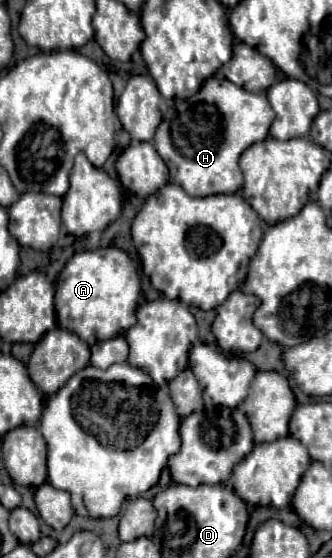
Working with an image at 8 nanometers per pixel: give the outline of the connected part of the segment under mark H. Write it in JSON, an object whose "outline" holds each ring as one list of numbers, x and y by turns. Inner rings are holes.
{"outline":[[210,77,196,95,198,121,186,125,186,133,164,131,164,125,156,131,156,149,170,169,170,177,192,193,192,197,206,197,208,193,236,193,242,187,242,173,238,157,248,145,262,141,268,135,272,123,272,107,266,95,248,93,232,85,226,77]]}

